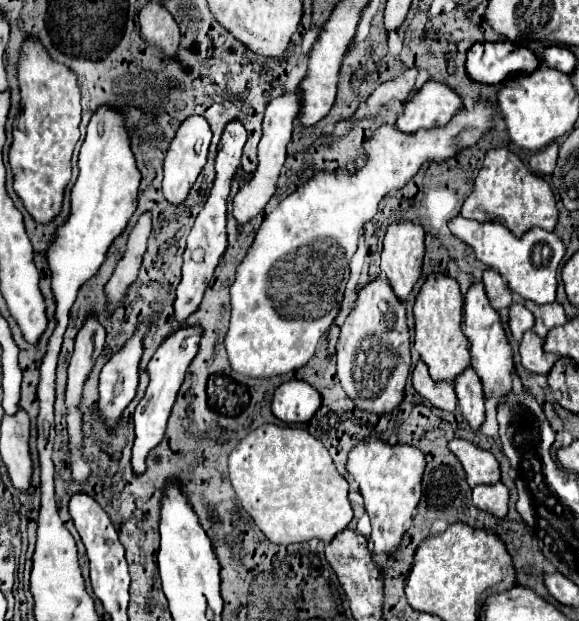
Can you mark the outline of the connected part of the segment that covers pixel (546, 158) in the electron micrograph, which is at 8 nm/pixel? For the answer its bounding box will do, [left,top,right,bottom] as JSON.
[530,142,558,176]

